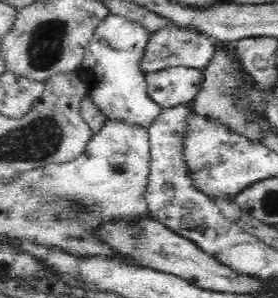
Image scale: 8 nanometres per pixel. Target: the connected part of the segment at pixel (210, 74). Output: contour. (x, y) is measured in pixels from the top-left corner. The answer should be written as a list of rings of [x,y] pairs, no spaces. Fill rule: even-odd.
[[[217,45],[212,60],[203,68],[204,82],[191,106],[195,113],[200,113],[207,119],[218,119],[229,129],[246,135],[249,140],[260,142],[261,130],[257,124],[251,124],[253,118],[249,112],[245,112],[247,100],[243,96],[239,96],[241,93],[239,79],[243,78],[243,74],[239,71],[244,71],[239,65],[239,61],[235,60],[225,47]]]

